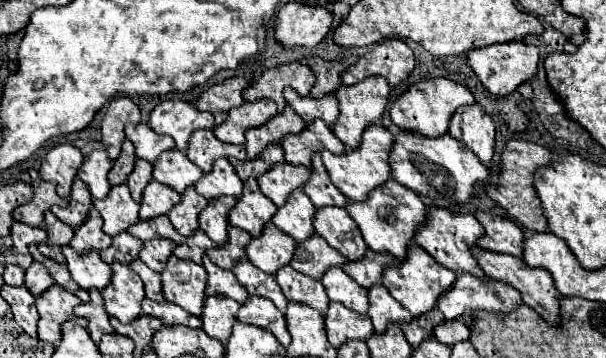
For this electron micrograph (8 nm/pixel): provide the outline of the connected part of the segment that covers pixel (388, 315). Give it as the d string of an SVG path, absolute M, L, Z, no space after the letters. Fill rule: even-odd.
M381 283L369 289L369 301L369 317L377 335L387 331L387 323L409 323L413 319L413 315L409 315L409 311L405 311Z

